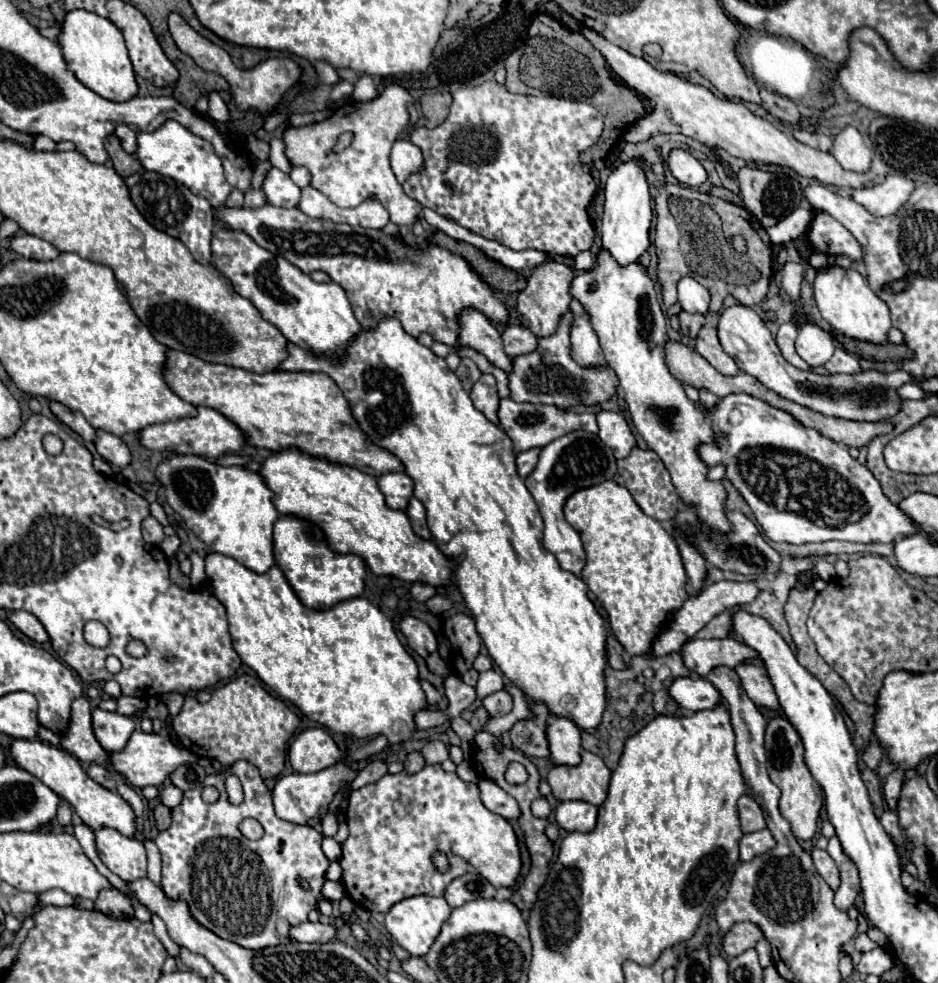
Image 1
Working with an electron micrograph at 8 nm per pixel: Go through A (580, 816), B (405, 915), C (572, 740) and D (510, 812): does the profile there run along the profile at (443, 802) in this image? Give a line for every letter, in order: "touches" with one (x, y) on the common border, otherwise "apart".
A: apart
B: touches (413, 896)
C: apart
D: touches (487, 808)

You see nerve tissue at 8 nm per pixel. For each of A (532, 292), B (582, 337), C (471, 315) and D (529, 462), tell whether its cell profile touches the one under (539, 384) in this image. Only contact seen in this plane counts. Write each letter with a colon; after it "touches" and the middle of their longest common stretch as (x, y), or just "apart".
A: touches (556, 326)
B: touches (571, 346)
C: touches (511, 365)
D: apart

